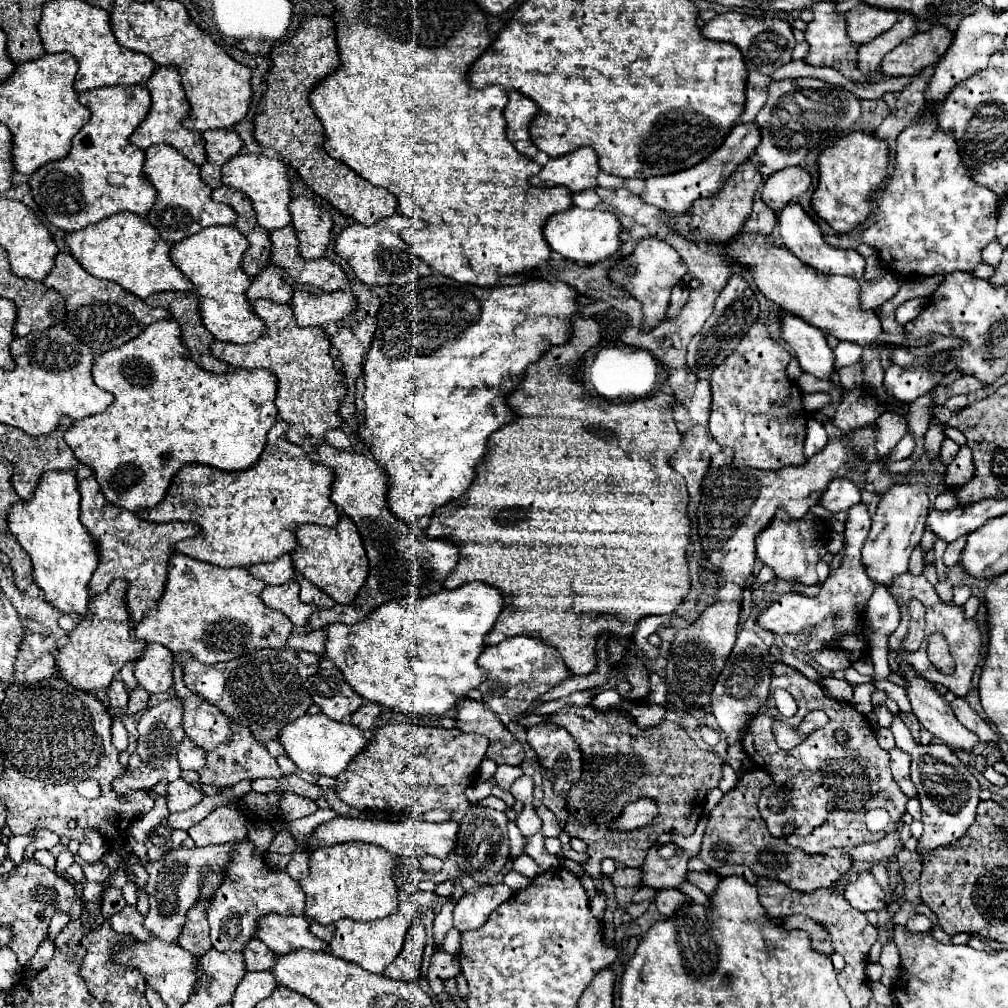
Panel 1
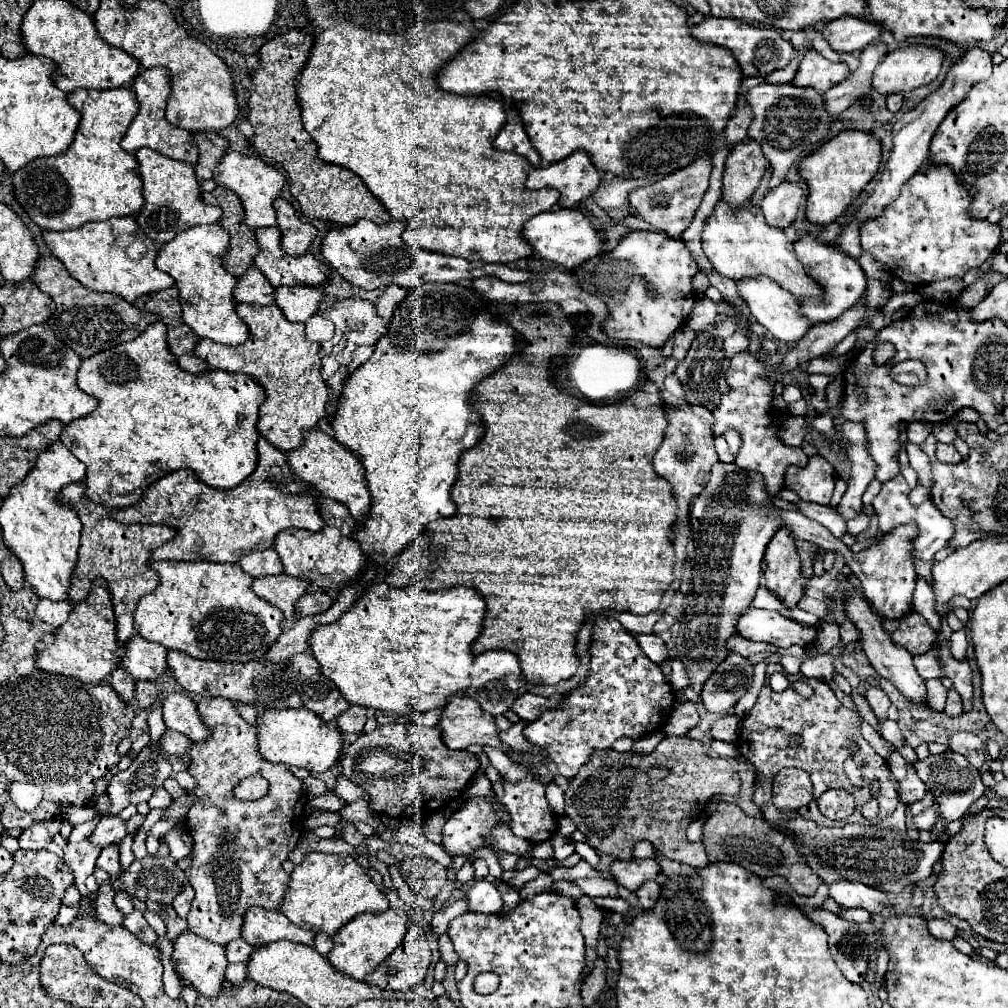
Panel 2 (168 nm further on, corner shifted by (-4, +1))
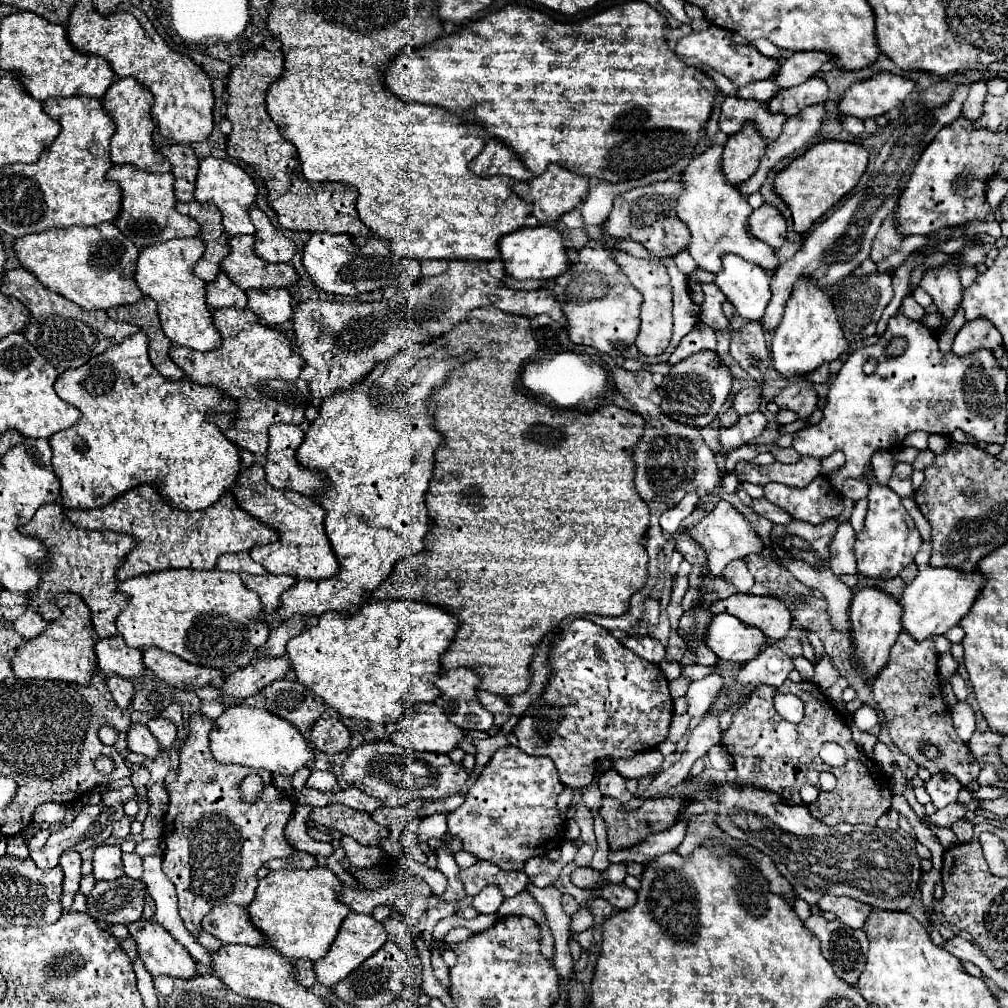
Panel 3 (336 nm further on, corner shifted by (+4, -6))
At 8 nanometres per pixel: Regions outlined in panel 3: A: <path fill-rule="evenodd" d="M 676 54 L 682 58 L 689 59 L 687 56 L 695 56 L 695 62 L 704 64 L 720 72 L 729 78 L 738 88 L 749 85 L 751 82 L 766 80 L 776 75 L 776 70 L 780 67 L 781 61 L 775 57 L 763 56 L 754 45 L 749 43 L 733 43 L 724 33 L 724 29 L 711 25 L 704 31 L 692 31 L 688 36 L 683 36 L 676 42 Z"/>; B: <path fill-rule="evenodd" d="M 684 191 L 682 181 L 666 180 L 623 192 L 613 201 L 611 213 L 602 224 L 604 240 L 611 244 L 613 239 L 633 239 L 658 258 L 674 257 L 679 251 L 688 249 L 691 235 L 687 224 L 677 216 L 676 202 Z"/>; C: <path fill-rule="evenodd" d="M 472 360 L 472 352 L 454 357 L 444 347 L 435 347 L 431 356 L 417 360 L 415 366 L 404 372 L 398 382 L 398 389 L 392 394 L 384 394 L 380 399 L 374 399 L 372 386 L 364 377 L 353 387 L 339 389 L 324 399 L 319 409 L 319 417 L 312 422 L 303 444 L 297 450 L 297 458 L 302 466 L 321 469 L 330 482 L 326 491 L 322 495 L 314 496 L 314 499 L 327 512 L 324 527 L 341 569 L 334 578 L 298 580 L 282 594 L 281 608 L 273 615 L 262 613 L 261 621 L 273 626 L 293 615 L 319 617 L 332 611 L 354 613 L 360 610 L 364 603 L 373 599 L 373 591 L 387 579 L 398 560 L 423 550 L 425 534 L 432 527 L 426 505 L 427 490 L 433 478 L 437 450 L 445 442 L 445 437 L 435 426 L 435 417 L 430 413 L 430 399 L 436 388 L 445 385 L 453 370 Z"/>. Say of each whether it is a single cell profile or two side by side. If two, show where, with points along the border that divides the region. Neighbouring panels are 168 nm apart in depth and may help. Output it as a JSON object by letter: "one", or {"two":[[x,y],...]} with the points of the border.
{"A":"one","B":"one","C":"one"}

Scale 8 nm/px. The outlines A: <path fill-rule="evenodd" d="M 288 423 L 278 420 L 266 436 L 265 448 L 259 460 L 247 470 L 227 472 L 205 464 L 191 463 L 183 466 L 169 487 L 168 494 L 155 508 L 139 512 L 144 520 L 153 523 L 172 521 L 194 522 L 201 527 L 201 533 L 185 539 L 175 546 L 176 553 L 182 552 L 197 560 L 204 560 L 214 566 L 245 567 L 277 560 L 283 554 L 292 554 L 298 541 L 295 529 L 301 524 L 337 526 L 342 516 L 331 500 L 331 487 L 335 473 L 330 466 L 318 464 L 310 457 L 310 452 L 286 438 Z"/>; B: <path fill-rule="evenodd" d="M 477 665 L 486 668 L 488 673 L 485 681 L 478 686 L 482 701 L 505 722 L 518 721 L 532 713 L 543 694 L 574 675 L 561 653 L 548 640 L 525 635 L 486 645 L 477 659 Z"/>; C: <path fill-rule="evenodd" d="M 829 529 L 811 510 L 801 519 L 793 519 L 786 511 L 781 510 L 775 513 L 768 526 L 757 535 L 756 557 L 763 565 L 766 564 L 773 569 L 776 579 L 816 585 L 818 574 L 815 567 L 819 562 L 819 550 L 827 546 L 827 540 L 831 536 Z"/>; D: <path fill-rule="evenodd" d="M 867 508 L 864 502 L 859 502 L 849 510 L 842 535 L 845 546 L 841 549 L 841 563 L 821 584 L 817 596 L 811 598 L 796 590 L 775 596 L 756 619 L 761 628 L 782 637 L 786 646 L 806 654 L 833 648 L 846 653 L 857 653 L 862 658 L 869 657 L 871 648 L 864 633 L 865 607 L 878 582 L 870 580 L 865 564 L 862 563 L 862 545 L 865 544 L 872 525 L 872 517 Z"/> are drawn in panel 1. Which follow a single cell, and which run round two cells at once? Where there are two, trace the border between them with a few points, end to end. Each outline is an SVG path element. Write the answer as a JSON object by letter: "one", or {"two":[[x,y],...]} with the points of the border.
{"A":"one","B":"one","C":"one","D":"one"}

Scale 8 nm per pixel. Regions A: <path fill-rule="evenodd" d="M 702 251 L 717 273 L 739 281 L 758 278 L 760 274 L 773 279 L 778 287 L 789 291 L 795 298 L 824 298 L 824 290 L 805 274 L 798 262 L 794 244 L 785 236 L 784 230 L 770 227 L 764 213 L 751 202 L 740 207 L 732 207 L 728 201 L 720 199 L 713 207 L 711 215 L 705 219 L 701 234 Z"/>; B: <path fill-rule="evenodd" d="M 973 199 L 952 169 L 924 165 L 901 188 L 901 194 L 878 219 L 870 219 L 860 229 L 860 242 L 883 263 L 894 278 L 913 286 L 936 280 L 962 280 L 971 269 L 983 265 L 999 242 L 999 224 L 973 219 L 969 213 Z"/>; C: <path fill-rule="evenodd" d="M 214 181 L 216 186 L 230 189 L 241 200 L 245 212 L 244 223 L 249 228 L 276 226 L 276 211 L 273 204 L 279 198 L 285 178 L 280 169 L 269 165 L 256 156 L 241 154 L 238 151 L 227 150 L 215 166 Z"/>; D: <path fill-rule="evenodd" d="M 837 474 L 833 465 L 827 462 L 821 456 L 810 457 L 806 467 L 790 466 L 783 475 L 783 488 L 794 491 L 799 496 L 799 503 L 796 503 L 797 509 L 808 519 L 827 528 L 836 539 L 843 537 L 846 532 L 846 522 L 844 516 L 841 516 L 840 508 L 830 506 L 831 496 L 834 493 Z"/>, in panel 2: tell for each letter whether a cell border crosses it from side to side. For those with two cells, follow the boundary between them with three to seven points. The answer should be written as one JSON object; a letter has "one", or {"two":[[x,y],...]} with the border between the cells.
{"A":"one","B":"one","C":"one","D":{"two":[[801,500],[815,502],[829,505]]}}

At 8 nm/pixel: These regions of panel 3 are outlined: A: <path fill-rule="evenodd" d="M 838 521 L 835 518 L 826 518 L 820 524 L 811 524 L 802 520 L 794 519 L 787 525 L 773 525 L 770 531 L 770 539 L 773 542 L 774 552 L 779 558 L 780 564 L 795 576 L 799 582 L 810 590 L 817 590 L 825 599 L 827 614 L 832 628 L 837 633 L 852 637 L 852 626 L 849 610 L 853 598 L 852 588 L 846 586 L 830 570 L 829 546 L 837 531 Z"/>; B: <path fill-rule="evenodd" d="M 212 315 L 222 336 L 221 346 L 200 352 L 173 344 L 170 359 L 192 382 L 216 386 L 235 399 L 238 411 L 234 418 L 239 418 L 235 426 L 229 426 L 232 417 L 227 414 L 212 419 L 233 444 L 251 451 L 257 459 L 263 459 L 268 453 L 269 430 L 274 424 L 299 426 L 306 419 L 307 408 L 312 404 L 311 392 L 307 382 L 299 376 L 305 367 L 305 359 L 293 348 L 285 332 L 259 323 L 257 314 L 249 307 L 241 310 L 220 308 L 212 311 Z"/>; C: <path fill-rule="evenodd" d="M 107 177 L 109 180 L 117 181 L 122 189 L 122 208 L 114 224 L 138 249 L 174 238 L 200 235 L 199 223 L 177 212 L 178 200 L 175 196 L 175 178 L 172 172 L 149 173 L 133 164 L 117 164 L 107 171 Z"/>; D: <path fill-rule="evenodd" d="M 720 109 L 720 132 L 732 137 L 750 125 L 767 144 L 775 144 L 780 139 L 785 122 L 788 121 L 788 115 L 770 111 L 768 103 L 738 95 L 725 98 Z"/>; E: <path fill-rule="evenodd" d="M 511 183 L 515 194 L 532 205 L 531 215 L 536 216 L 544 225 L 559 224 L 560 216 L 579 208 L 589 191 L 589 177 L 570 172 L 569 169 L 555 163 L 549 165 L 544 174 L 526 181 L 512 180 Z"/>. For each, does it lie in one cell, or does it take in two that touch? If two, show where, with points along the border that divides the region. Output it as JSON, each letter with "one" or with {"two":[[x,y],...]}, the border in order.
{"A":"one","B":"one","C":"one","D":"one","E":"one"}

